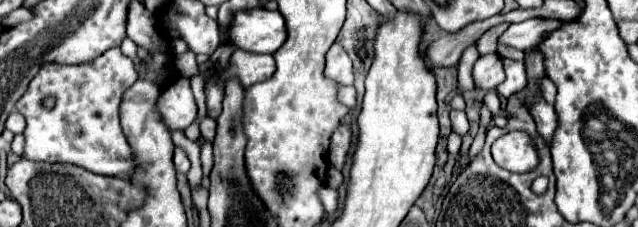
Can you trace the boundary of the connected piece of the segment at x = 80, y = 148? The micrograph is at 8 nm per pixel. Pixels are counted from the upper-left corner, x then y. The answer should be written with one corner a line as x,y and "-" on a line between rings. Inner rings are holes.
110,48
100,58
96,58
92,64
80,64
80,66
58,66
58,64
46,64
24,96
18,100
16,110
26,118
26,148
24,156
32,162
70,162
76,164
88,172
94,174
106,174
106,176
124,176
132,172
136,164
136,156
132,154
130,144
126,142
126,136
120,128
120,96
126,88
130,88
136,82
138,74
134,70
134,64
130,58
126,58
120,48
-
46,96
56,98
56,106
52,110
42,108
42,100

